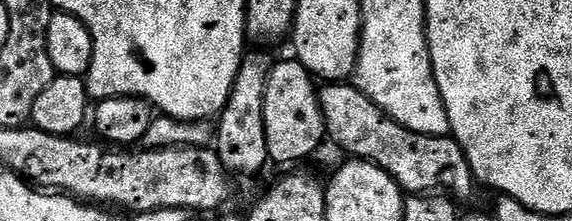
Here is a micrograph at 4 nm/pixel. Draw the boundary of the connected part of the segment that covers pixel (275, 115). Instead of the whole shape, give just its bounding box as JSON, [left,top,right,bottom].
[265,57,326,164]

